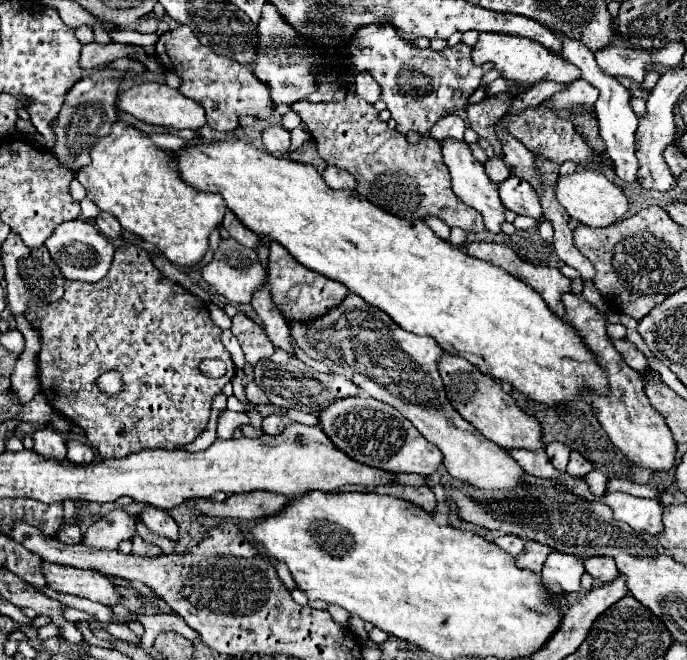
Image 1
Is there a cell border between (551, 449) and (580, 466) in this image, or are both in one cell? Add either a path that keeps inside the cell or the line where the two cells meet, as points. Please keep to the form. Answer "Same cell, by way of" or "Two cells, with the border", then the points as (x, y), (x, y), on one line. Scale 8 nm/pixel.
Two cells, with the border (566, 473), (567, 465), (569, 464), (569, 455), (571, 451)

